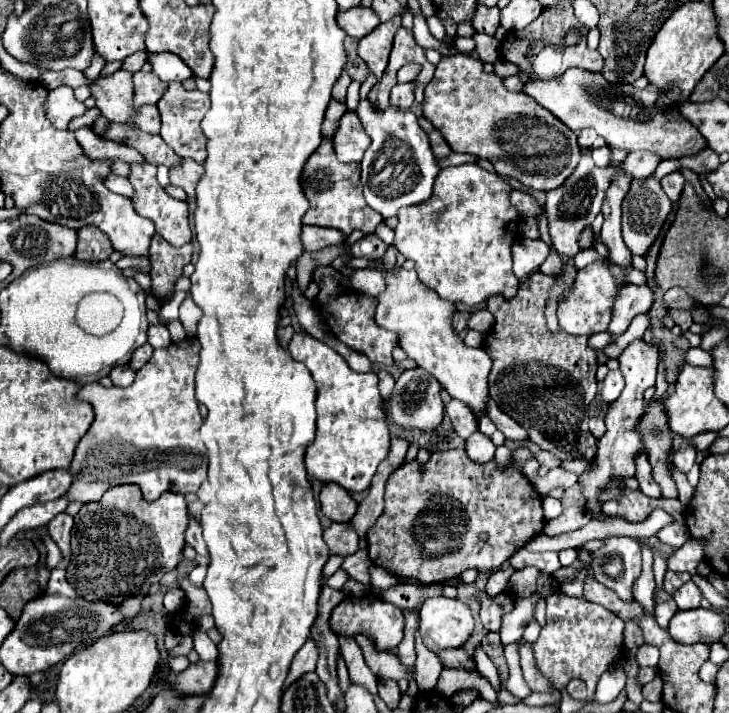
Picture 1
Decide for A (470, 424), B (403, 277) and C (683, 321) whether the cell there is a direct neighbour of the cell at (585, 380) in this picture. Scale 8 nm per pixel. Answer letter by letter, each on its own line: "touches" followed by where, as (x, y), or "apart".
A: apart
B: touches (489, 371)
C: apart

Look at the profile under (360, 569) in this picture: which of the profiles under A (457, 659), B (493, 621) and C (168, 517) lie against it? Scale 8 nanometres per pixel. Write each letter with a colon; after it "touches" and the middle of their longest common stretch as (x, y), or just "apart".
A: apart
B: apart
C: apart

